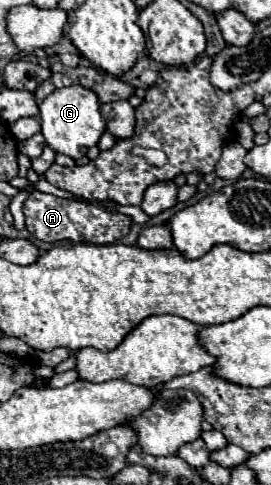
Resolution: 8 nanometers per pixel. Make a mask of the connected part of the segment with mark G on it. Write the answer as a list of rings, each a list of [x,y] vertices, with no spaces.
[[[81,86],[61,88],[49,94],[39,106],[39,118],[41,118],[41,134],[45,138],[45,144],[55,154],[67,154],[73,160],[85,156],[87,150],[95,146],[101,134],[105,132],[105,118],[101,118],[97,96]]]

